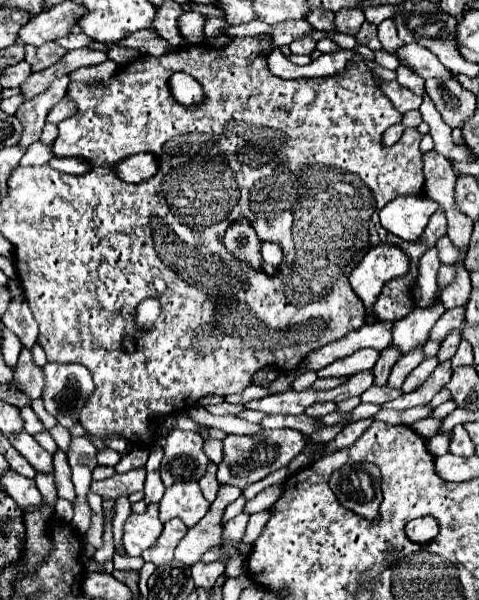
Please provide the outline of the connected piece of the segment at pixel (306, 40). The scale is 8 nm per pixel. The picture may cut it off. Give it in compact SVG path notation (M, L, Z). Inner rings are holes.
M301 36L301 38L293 40L293 42L289 44L289 48L291 48L293 54L311 54L311 52L315 50L315 44L317 44L317 42L315 42L311 36Z

